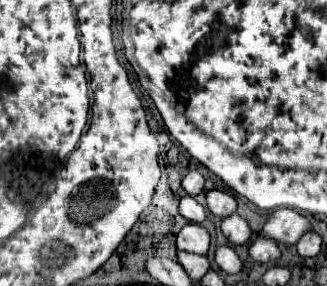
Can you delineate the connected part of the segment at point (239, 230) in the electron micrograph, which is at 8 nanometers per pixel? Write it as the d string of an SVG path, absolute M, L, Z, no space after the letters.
M232 213L232 215L224 217L220 229L232 245L244 245L244 243L250 241L250 235L252 235L248 223L238 213Z

